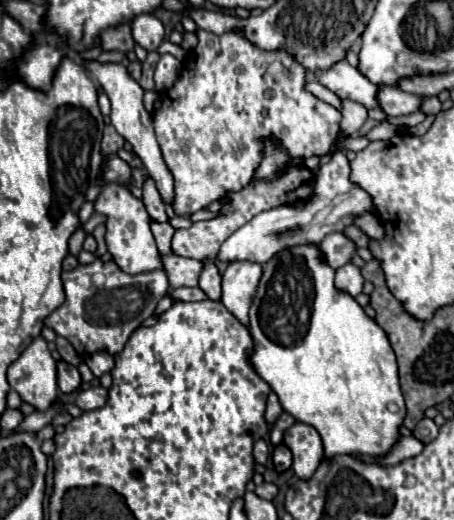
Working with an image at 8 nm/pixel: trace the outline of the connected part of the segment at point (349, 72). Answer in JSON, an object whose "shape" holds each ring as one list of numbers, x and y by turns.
{"shape":[[346,60,334,64,330,70,318,70,316,80,330,88,338,98,360,102,366,108,378,108,376,106,378,86,374,82,368,82,368,78,364,78,360,70,350,66]]}

